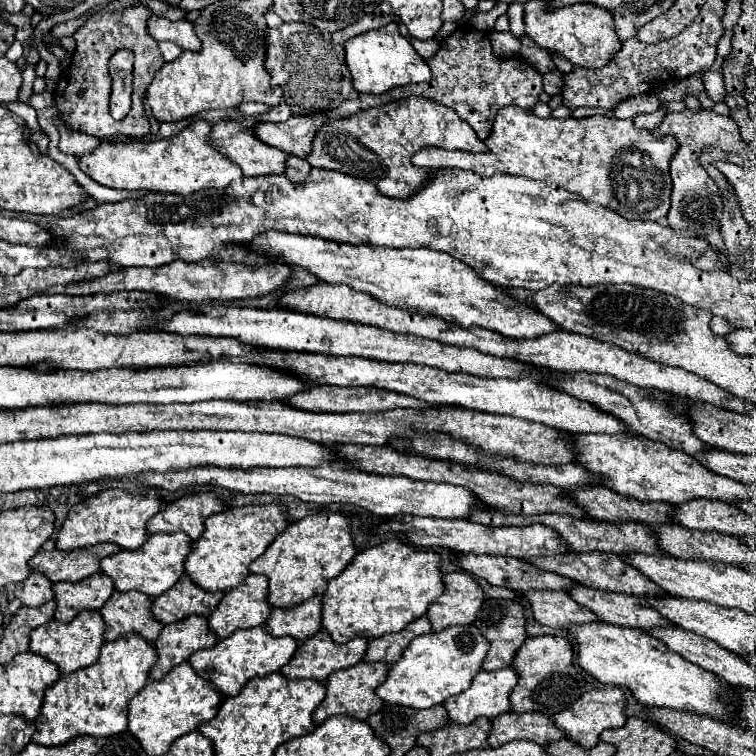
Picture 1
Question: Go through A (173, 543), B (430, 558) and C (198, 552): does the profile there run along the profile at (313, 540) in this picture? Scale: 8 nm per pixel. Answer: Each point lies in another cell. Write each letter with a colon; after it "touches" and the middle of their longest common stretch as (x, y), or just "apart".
A: apart
B: touches (339, 573)
C: touches (267, 547)

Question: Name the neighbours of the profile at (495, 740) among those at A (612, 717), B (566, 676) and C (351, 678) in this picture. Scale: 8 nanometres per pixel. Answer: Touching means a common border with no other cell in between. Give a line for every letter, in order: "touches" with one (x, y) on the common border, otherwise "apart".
A: touches (558, 727)
B: touches (531, 712)
C: apart

